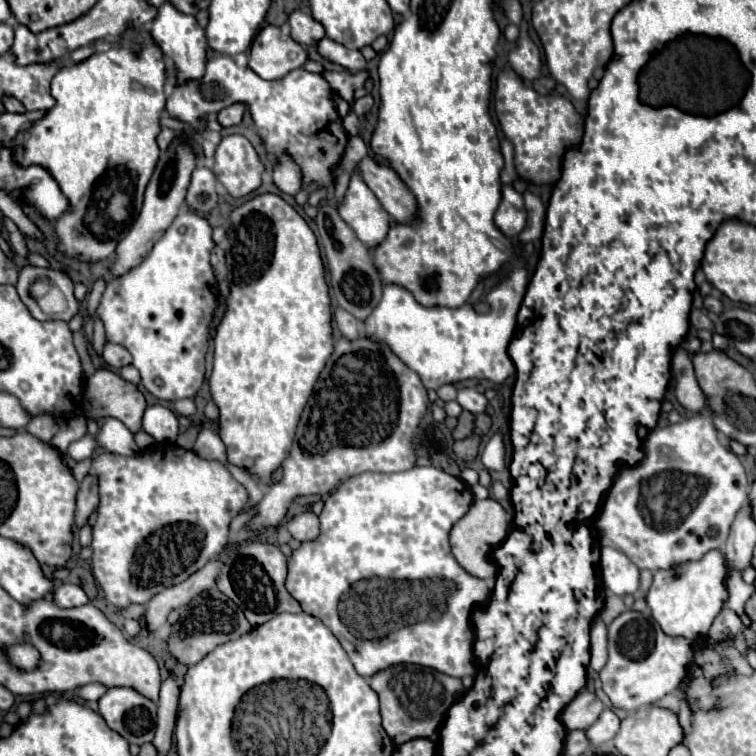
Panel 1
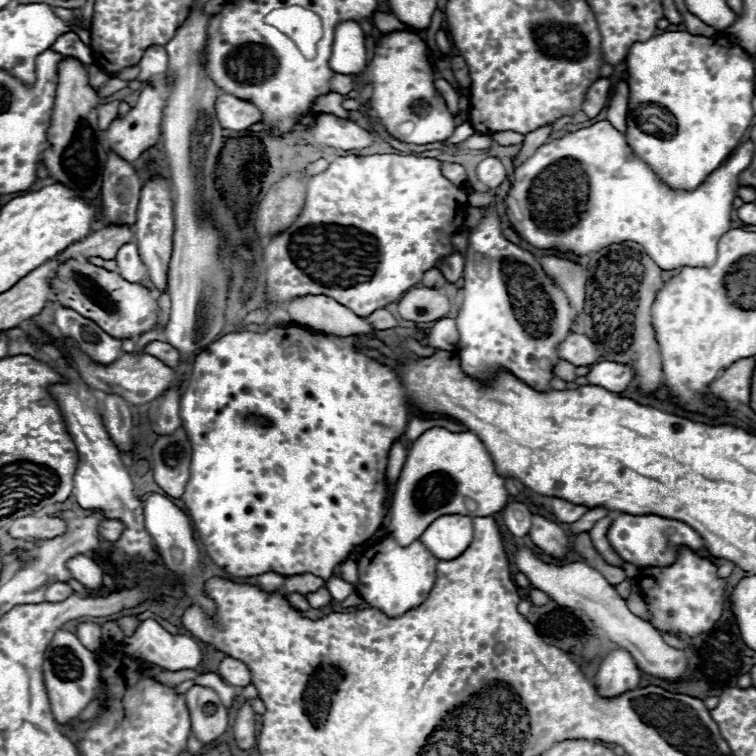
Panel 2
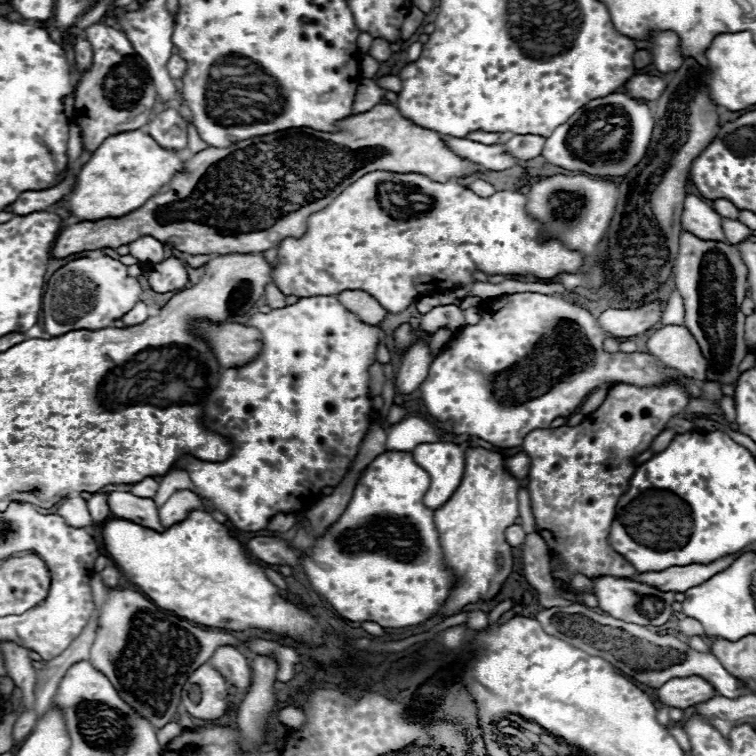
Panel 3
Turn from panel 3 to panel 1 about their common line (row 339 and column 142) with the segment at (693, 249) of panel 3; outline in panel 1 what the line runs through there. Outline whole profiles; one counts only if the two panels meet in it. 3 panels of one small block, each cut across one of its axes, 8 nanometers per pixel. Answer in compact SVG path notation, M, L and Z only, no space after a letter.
M108 688L100 698L100 716L130 744L146 744L156 734L156 702L132 688Z

